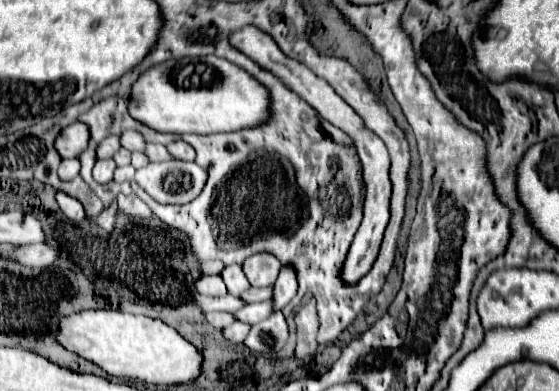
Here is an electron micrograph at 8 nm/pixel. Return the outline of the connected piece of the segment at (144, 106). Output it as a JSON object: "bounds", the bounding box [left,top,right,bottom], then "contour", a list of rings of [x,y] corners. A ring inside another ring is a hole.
{"bounds":[130,56,270,134],"contour":[[[204,56],[204,58],[184,58],[184,60],[170,60],[164,64],[154,66],[146,74],[142,74],[134,88],[130,100],[130,114],[144,122],[146,126],[158,132],[176,132],[176,134],[216,134],[216,132],[236,132],[244,128],[256,128],[268,122],[270,116],[270,90],[258,82],[252,74],[244,68],[218,58],[218,56]],[[186,64],[206,64],[216,70],[216,80],[212,86],[190,86],[182,88],[174,80],[176,70]]]}

